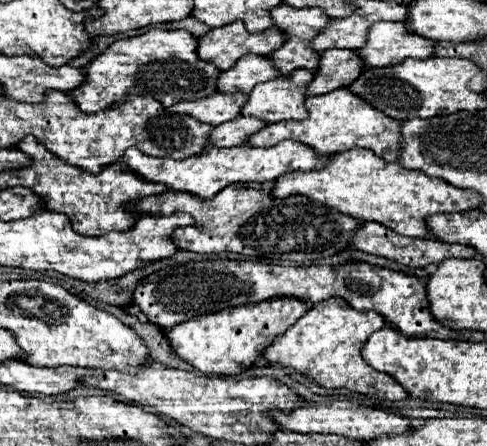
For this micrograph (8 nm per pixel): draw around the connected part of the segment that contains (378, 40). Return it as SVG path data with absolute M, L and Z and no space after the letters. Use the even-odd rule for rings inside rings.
M375 22L359 54L367 66L393 66L405 58L431 58L435 54L435 42L407 30L403 22Z

